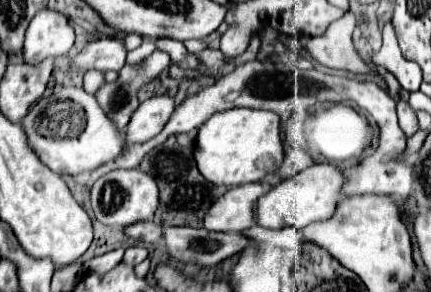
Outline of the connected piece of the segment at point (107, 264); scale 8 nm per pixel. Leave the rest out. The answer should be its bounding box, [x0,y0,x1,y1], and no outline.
[83,250,123,274]

